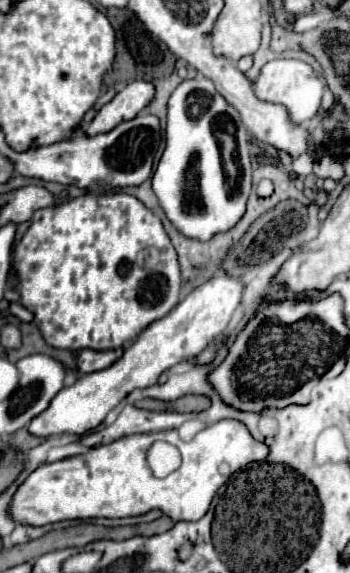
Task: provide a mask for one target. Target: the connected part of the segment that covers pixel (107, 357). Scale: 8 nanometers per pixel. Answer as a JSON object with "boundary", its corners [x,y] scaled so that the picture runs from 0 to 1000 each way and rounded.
{"boundary":[[[240,609],[223,620],[223,644],[234,651],[269,651],[286,644],[314,640],[326,630],[337,630],[349,623],[354,609],[314,609],[314,613],[257,613]]]}

